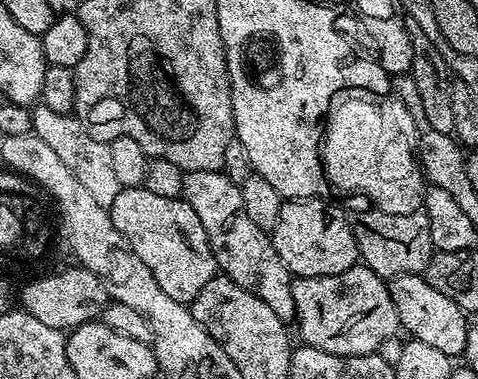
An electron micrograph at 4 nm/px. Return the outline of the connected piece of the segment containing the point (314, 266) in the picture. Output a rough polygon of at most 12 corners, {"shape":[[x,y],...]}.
{"shape":[[284,201],[270,231],[295,278],[360,261],[342,205]]}

